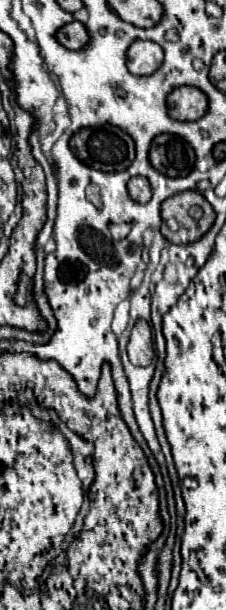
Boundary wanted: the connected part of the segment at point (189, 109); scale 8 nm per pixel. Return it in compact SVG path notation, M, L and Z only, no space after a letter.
M177 87L167 97L169 115L177 121L197 121L207 111L207 97L197 87Z

